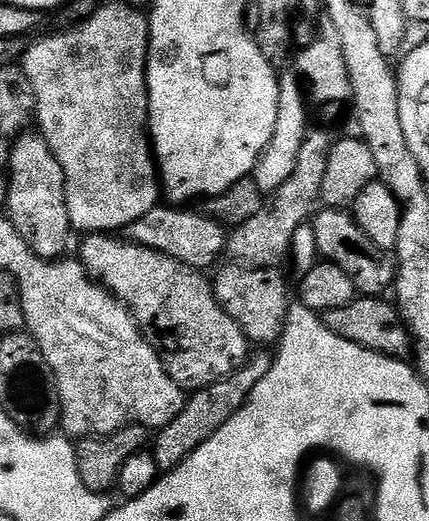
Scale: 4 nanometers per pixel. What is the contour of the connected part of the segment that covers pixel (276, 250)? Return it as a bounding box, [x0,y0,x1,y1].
[226,131,333,268]

